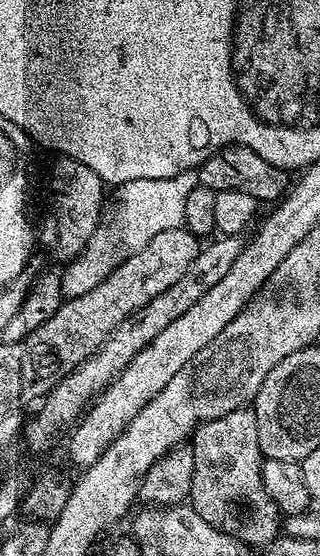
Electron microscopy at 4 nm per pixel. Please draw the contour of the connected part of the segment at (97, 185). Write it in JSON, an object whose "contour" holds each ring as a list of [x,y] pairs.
{"contour":[[[60,156],[51,169],[51,197],[43,221],[39,223],[39,241],[61,263],[68,263],[83,254],[86,245],[98,232],[103,207],[105,182],[86,164],[73,157]]]}

